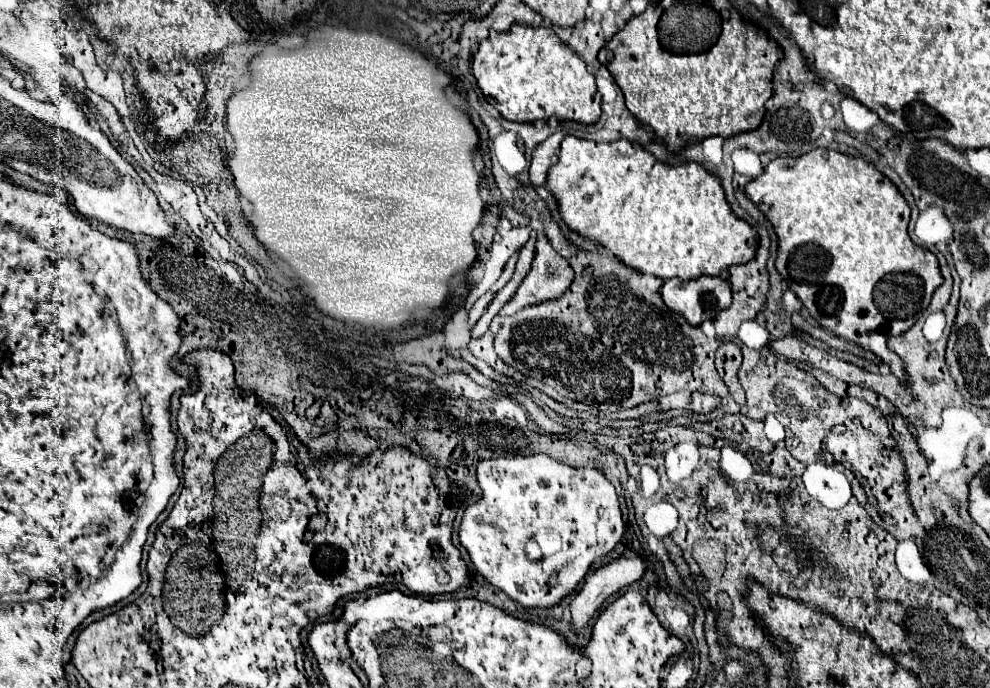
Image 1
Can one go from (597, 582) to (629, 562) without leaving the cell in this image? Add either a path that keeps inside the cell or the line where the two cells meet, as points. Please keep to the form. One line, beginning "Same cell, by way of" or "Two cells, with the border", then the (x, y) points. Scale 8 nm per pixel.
Same cell, by way of (614, 576)

